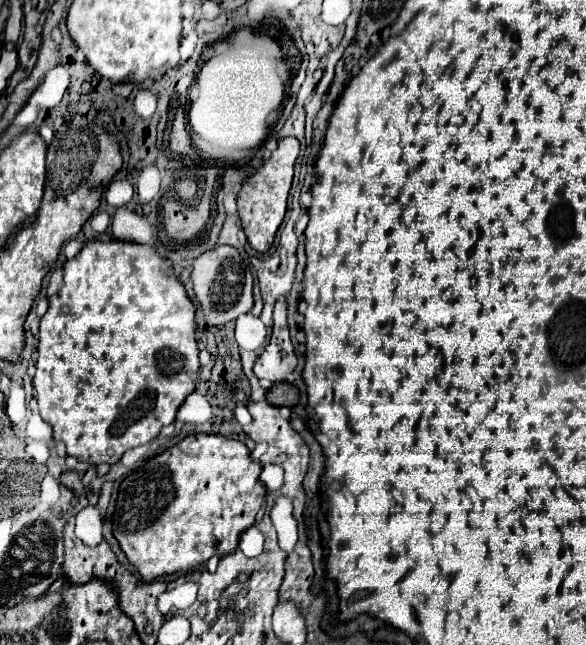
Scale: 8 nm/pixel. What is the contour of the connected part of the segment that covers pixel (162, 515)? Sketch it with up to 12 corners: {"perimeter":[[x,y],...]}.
{"perimeter":[[191,434],[121,480],[145,582],[235,552],[265,498],[243,442]]}

